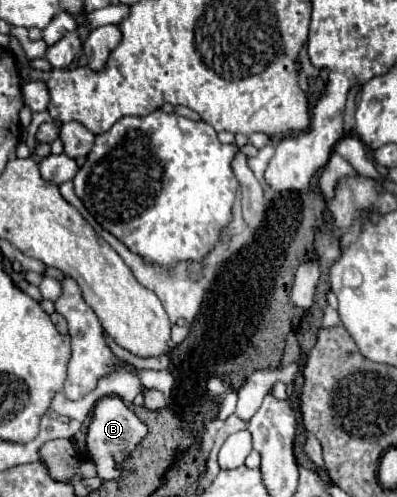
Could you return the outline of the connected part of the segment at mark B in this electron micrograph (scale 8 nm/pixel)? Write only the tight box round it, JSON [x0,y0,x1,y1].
[87,397,147,479]

